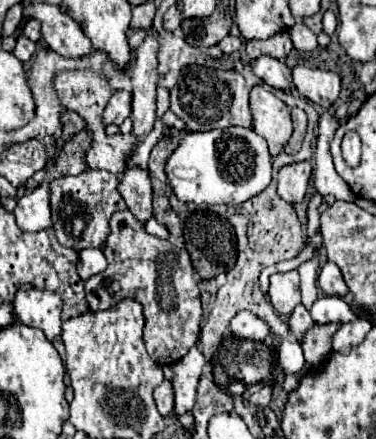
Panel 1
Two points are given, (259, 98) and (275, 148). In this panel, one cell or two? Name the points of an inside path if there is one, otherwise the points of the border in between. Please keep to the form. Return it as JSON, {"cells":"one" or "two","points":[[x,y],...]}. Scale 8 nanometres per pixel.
{"cells":"one","points":[[270,122]]}

